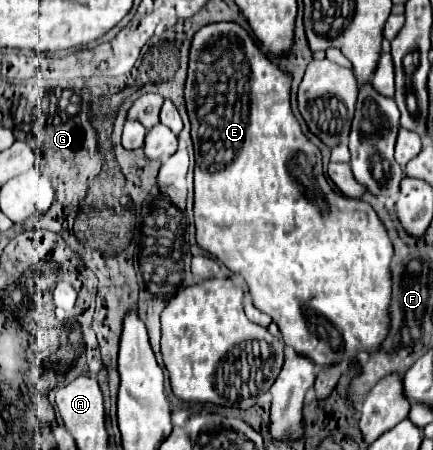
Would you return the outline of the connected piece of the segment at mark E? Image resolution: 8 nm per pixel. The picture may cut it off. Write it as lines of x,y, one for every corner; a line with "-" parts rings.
214,24
218,28
202,28
196,32
190,48
190,66
188,66
188,80
186,80
186,108
192,122
192,140
194,140
194,154
196,154
196,168
194,168
194,220
196,220
196,242
202,250
216,256
230,272
240,274
252,294
252,302
258,310
268,314
272,322
278,324
284,344
292,346
296,354
310,358
318,366
332,366
340,364
344,356
352,364
358,362
358,352
374,352
380,350
382,340
390,330
390,294
392,294
392,242
386,234
384,224
376,216
370,204
354,198
346,198
334,188
328,186
322,174
322,154
320,150
302,134
300,124
296,122
290,110
290,76
278,70
266,54
252,42
246,30
238,24

